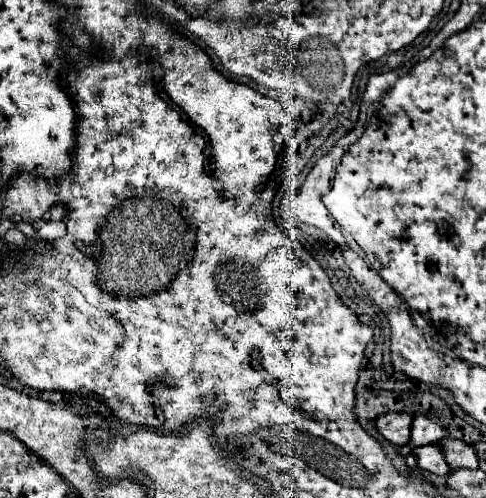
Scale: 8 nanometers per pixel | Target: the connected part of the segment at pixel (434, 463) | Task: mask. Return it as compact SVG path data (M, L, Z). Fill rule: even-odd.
M436 443L436 445L414 447L414 449L410 451L410 455L406 457L406 463L408 463L408 467L418 465L418 467L422 467L422 469L428 469L428 471L436 473L436 475L446 475L446 473L450 471L450 467L446 465L444 453L442 453L442 449L438 447L438 443ZM412 453L420 453L420 457L416 457L416 455L412 455Z

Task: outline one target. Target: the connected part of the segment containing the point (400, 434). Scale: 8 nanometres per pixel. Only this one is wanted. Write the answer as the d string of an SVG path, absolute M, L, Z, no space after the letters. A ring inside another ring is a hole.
M386 413L376 419L376 427L390 443L404 447L410 443L412 419L414 419L412 413Z

